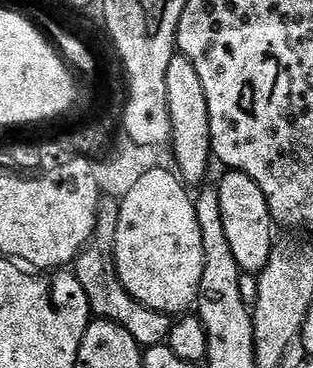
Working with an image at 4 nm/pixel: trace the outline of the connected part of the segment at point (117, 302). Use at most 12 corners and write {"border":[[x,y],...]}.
{"border":[[101,198],[74,274],[95,318],[142,349],[167,344],[173,320],[142,305],[116,272],[119,198]]}

